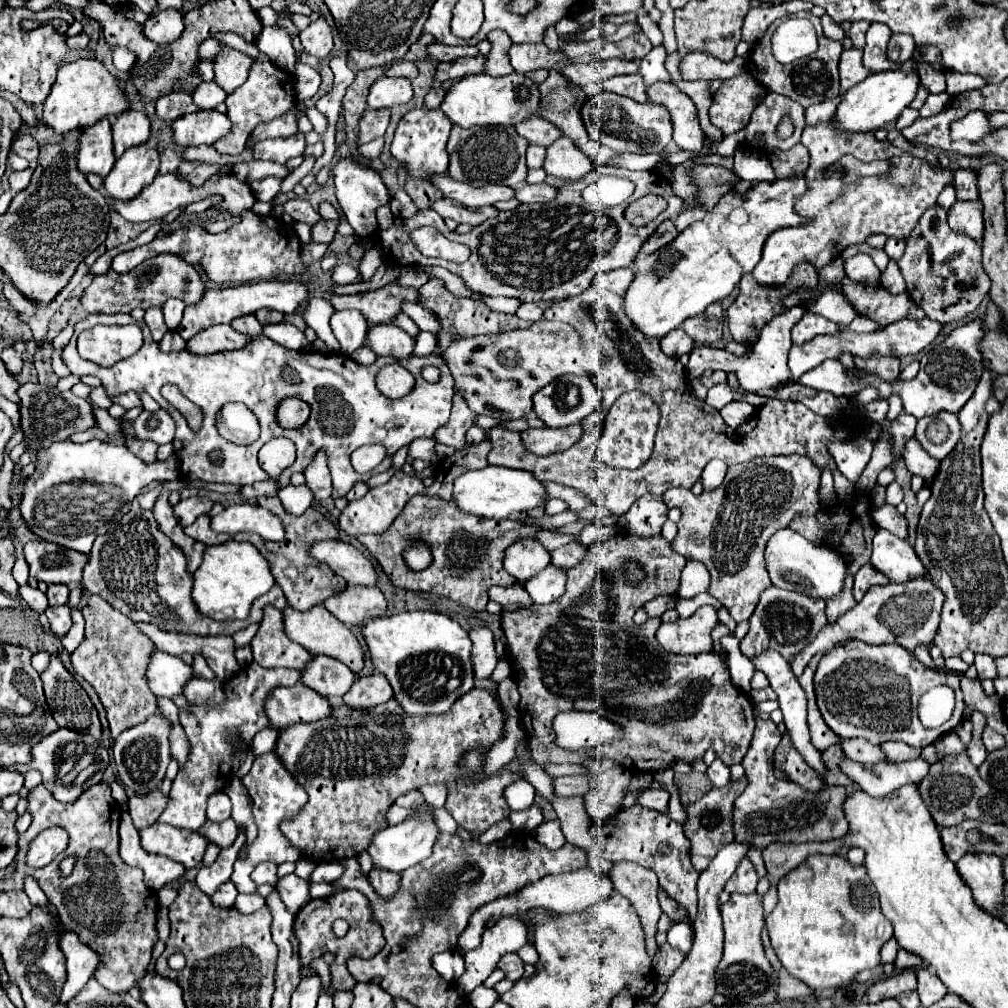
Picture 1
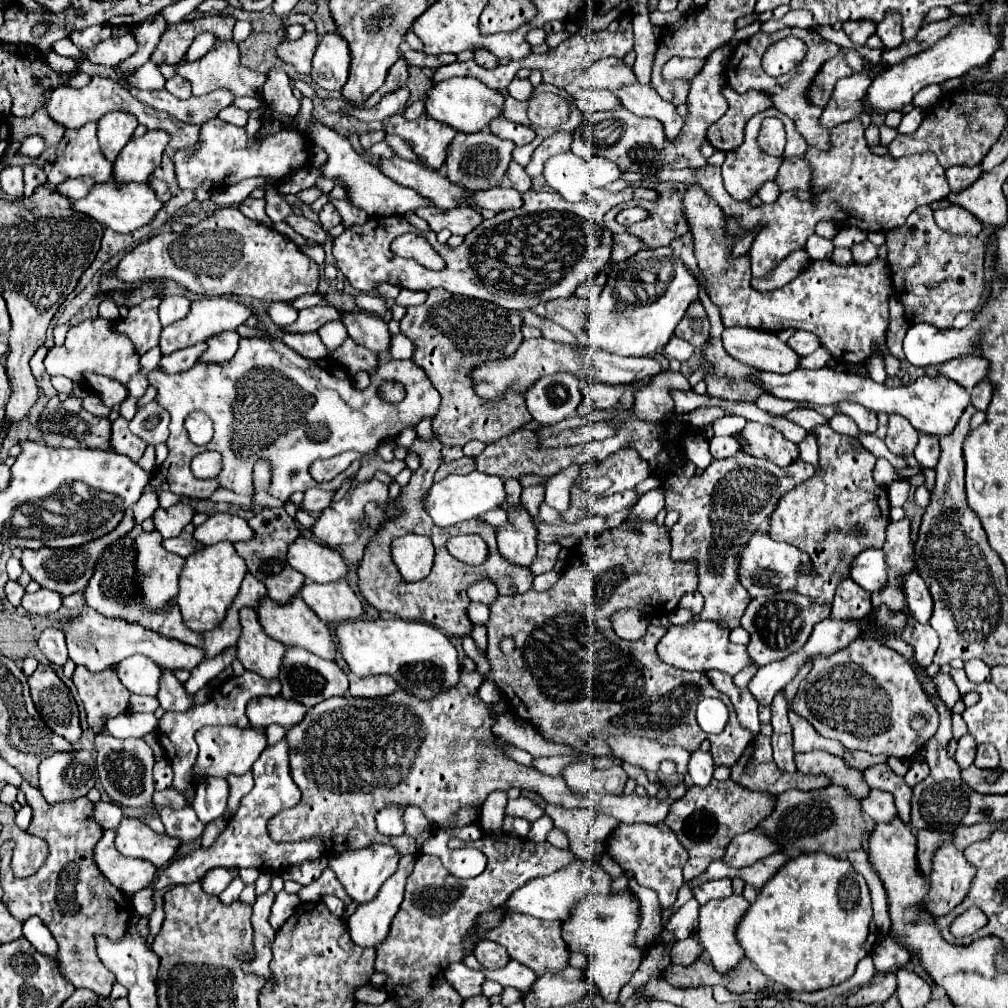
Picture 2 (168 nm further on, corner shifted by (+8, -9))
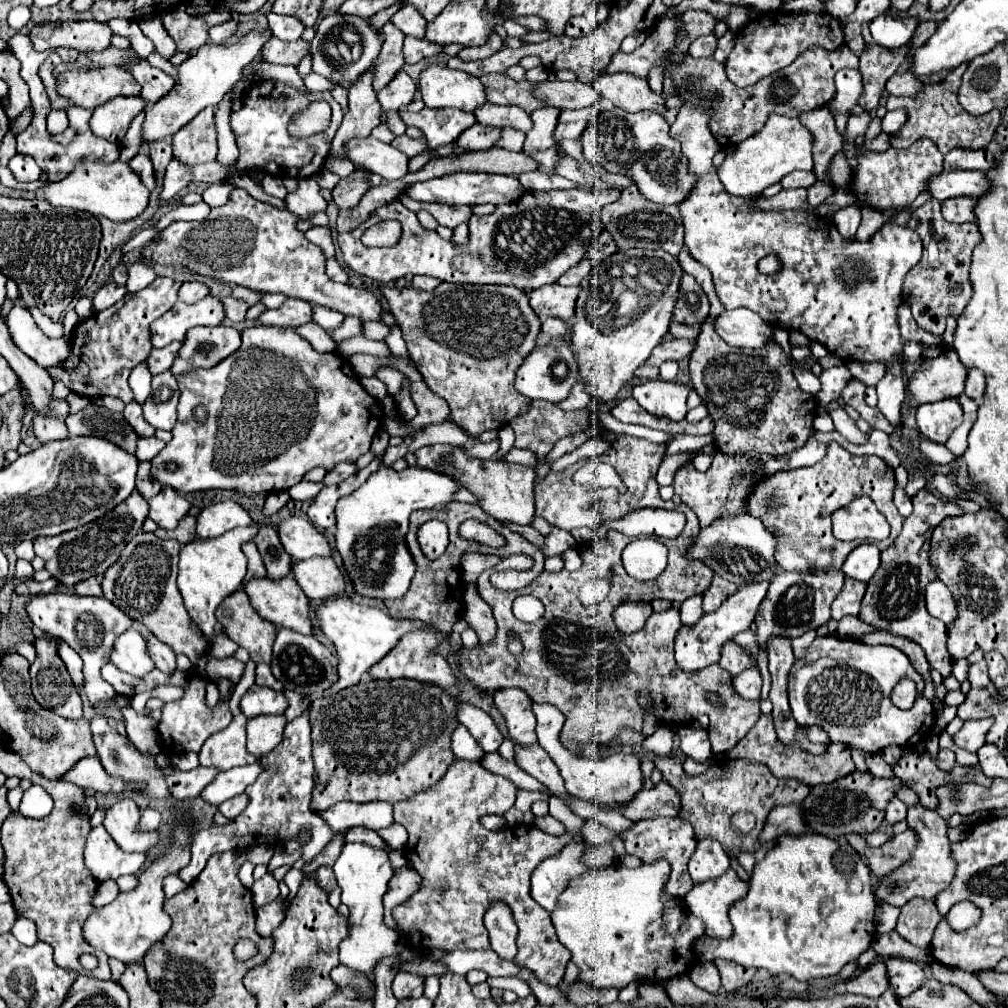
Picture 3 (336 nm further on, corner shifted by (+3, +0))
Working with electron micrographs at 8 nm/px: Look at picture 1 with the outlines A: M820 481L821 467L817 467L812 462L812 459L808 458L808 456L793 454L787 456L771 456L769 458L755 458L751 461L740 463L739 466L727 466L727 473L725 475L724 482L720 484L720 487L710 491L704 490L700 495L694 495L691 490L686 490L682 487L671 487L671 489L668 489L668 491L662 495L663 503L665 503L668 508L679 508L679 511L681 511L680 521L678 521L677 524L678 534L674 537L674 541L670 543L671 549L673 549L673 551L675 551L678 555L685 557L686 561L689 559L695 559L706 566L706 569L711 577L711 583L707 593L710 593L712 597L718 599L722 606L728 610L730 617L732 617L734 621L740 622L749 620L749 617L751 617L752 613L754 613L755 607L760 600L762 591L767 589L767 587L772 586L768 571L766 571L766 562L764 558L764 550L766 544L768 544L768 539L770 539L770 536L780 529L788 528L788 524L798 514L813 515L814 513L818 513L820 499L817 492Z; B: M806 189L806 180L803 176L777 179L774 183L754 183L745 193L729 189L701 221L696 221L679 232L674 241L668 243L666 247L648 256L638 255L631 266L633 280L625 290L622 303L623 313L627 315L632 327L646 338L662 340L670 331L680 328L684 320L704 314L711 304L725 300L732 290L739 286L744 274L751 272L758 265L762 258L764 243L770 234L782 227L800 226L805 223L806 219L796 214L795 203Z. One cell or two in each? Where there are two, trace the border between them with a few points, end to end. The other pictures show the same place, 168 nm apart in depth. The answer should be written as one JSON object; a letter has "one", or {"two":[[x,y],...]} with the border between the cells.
{"A":"one","B":"one"}

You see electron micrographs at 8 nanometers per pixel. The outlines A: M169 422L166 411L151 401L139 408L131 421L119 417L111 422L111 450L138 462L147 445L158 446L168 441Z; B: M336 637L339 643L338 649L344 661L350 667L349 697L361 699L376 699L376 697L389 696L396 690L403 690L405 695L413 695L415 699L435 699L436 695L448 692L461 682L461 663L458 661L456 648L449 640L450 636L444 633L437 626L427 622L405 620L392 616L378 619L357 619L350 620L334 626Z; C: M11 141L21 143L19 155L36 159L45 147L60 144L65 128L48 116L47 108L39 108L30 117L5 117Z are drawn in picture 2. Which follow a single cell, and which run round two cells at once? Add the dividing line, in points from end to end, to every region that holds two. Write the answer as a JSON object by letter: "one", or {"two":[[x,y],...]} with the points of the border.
{"A":{"two":[[129,421],[129,429],[147,444]]},"B":{"two":[[352,676],[367,677],[369,675],[386,674],[399,688]]},"C":{"two":[[21,143],[29,136],[40,136],[45,146]]}}

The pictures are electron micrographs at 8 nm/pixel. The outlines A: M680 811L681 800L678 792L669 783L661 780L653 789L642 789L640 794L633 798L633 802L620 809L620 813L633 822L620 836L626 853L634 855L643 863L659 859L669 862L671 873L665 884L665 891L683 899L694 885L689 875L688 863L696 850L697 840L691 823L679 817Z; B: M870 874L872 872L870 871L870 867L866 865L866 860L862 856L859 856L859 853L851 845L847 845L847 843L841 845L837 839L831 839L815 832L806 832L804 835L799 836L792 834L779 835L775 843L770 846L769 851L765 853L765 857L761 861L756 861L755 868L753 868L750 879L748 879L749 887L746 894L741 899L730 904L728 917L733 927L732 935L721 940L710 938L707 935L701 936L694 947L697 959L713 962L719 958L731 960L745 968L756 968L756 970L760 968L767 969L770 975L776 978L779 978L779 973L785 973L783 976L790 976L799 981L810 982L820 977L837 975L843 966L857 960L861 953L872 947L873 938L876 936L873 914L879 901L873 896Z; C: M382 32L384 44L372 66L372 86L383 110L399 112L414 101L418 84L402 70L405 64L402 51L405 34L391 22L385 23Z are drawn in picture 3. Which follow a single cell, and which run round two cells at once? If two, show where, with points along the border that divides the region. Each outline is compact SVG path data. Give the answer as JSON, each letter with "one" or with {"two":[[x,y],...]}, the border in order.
{"A":{"two":[[678,816],[657,816],[633,823]]},"B":"one","C":{"two":[[401,70],[389,82],[376,92]]}}

